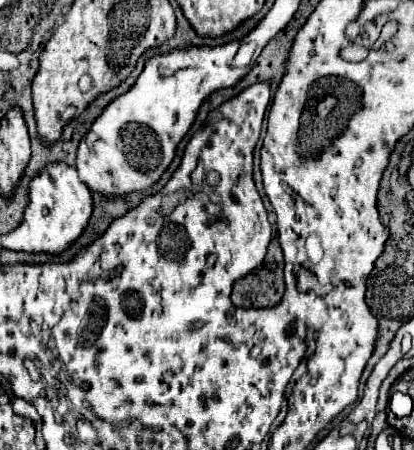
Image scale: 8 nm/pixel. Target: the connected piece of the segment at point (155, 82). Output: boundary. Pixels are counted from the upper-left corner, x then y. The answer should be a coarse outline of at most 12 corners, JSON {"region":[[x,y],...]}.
{"region":[[223,47],[149,59],[81,139],[81,181],[153,187],[211,93],[251,67]]}

